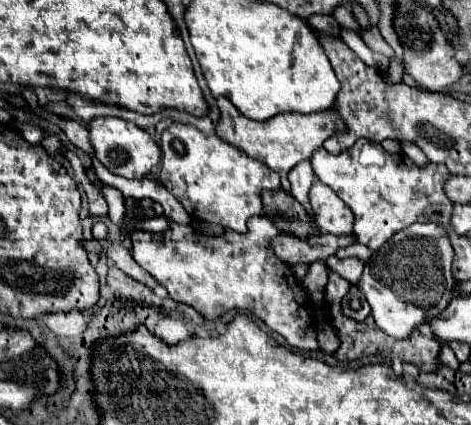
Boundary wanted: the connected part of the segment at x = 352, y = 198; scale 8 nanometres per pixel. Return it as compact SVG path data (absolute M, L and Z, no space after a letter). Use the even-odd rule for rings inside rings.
M358 139L352 147L344 149L338 155L326 153L326 149L318 149L310 157L310 165L314 175L334 189L334 193L350 207L354 213L354 233L358 235L358 243L380 249L396 231L420 221L420 223L450 223L452 203L444 195L444 181L448 179L448 169L440 163L428 163L424 169L416 167L406 155L388 155L382 167L364 167L358 161L362 145L366 139Z

